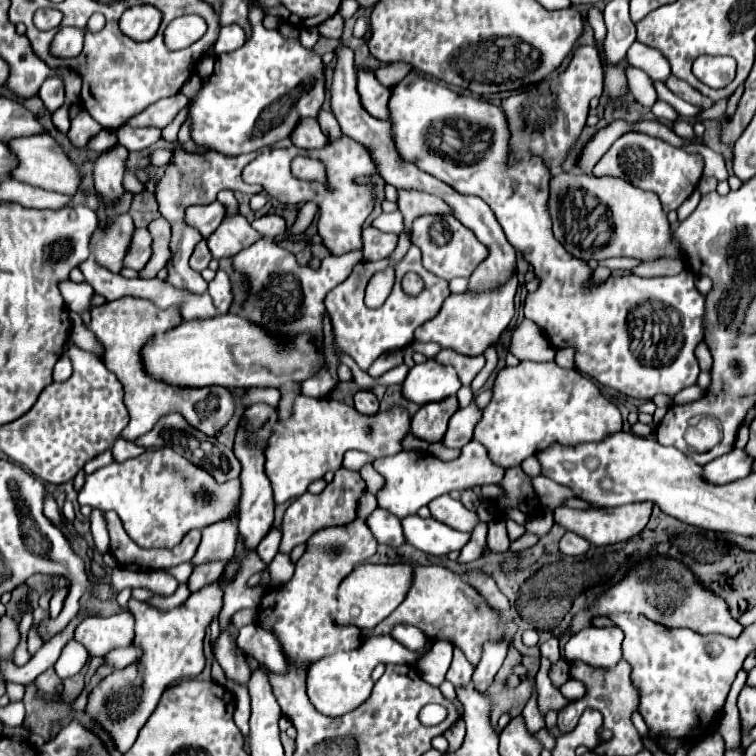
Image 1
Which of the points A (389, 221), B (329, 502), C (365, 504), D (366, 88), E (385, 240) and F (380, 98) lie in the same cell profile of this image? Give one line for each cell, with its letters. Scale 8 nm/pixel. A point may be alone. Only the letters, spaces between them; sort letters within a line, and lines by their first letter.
A
B
C
D F
E

